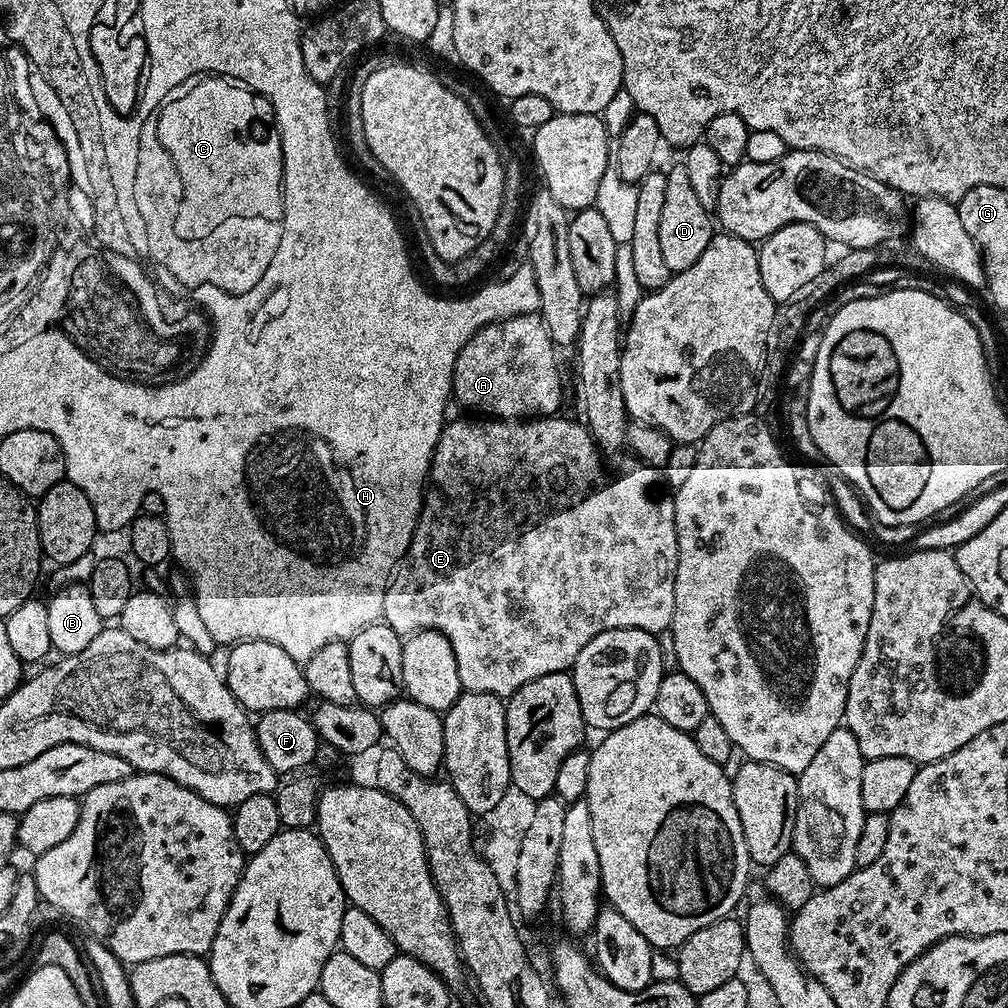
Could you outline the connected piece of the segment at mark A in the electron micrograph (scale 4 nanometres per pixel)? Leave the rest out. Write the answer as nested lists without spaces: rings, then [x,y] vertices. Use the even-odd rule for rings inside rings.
[[[533,314],[531,316],[511,316],[505,320],[499,320],[493,324],[487,324],[482,330],[475,332],[470,338],[470,342],[466,342],[466,346],[462,346],[462,350],[456,359],[456,365],[453,370],[452,393],[454,400],[461,404],[464,408],[469,408],[469,413],[482,413],[488,418],[543,418],[545,416],[554,416],[561,411],[560,403],[564,400],[564,380],[560,377],[560,364],[556,361],[558,355],[557,349],[552,343],[550,334],[546,330],[544,321],[540,319],[539,315]]]

